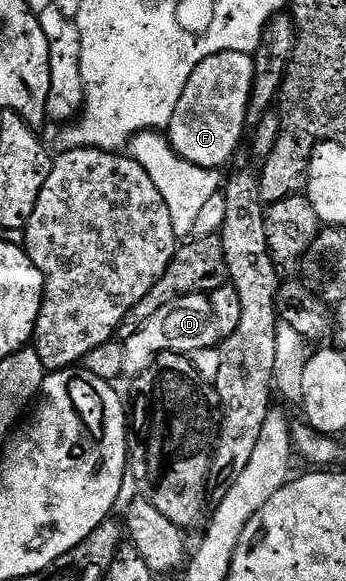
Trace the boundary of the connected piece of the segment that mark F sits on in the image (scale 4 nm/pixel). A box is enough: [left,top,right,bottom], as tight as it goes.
[168,53,254,170]

